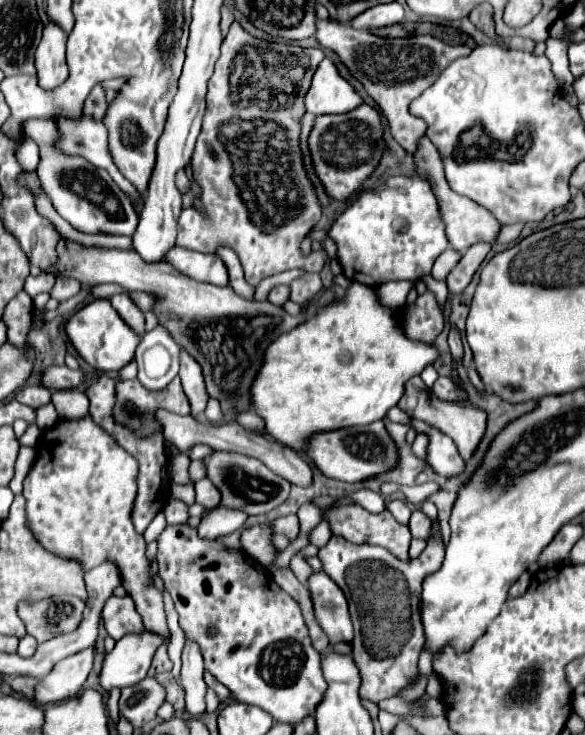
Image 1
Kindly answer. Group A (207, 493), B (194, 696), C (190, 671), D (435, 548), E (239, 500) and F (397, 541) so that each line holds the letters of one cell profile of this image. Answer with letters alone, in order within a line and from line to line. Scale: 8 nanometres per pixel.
A
B C
D
E
F

